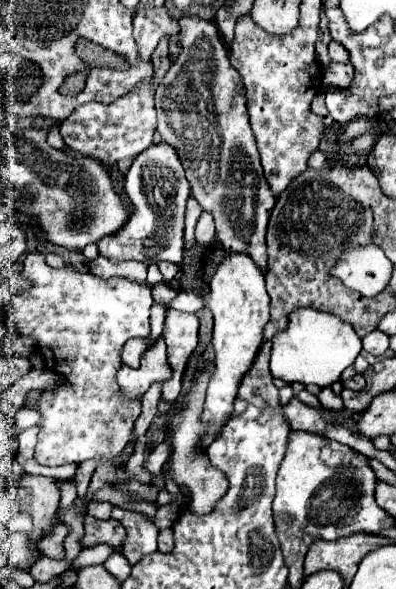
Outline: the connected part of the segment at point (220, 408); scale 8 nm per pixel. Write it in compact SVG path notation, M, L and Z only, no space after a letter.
M229 253L217 273L209 283L209 293L201 298L194 293L182 291L179 299L175 299L173 309L179 311L199 311L209 307L215 319L213 329L213 347L215 347L215 375L211 377L203 421L209 421L211 427L203 437L201 445L209 447L209 443L221 433L221 427L229 419L233 411L233 401L237 397L239 379L251 367L251 359L255 359L255 351L259 351L259 343L263 339L263 327L269 317L269 295L265 291L265 273L263 269L247 255L247 253Z

